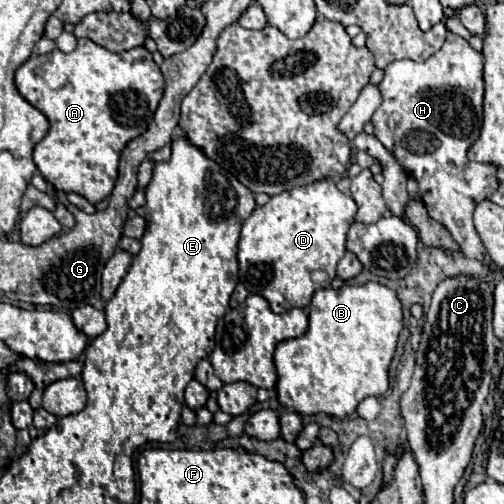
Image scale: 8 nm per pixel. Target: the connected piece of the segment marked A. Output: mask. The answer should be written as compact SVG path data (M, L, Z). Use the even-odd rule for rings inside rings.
M78 39L78 47L68 55L60 49L54 49L46 55L32 55L16 71L16 89L50 121L48 135L34 147L34 163L42 177L54 189L84 195L90 203L96 205L114 189L120 153L126 143L140 137L154 119L154 111L164 93L164 77L146 47L112 53L90 39Z

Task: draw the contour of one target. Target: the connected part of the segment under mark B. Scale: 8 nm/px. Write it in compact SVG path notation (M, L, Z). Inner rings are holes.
M368 281L364 285L344 285L342 289L318 289L308 307L308 331L302 337L282 341L274 351L274 365L278 371L278 401L296 413L316 415L328 413L332 417L348 417L366 397L382 397L390 387L388 367L394 357L398 335L404 329L402 305L394 289Z

